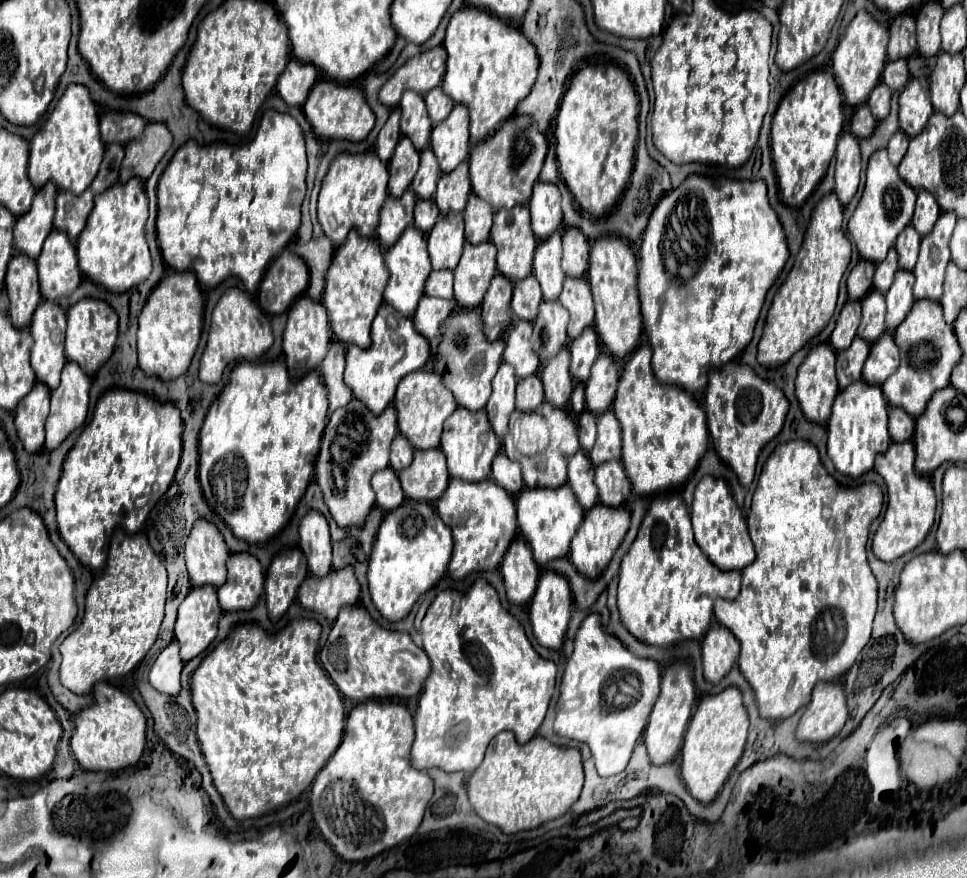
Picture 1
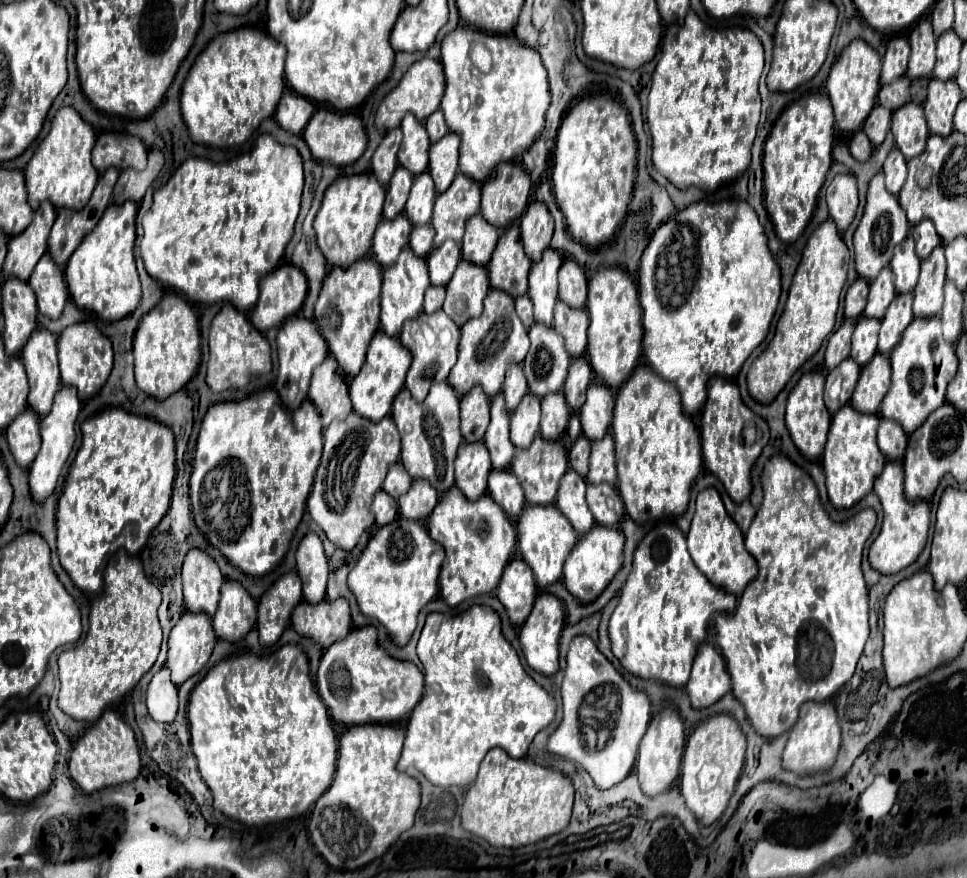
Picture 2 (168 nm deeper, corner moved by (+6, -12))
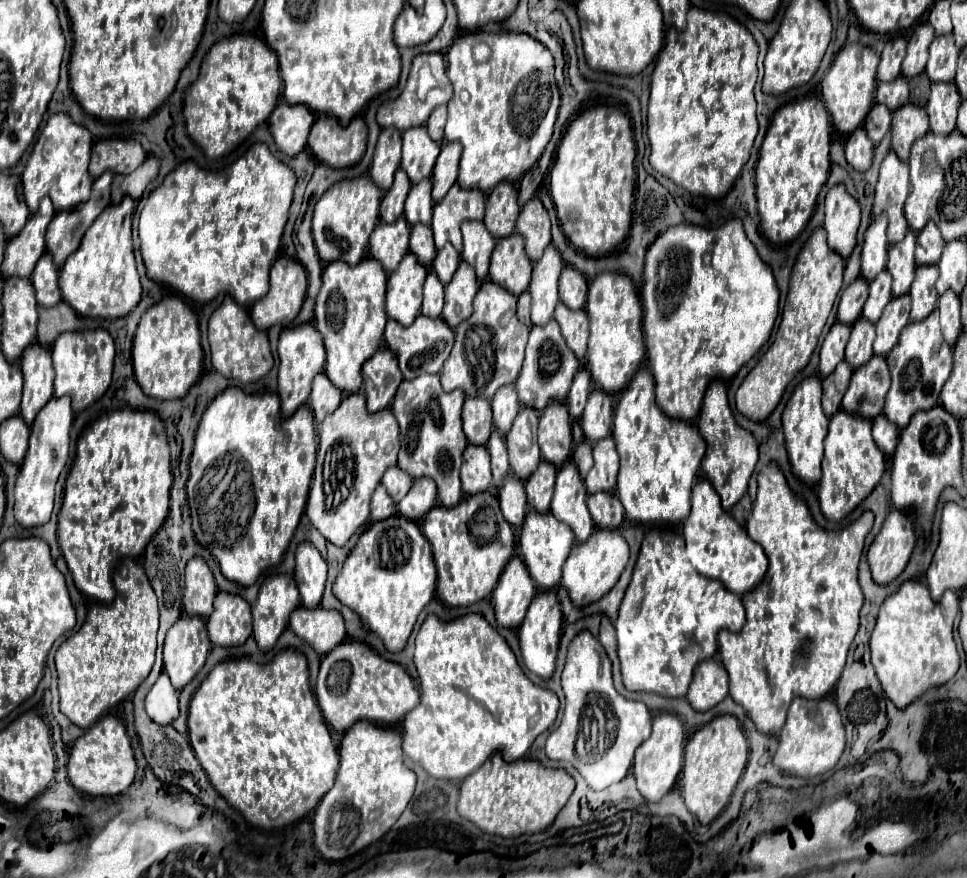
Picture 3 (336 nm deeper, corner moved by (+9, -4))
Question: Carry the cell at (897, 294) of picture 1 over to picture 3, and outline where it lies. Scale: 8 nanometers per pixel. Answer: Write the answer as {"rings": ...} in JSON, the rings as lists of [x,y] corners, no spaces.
{"rings":[[[909,294],[893,298],[891,304],[887,304],[877,322],[877,338],[873,344],[877,356],[887,356],[887,352],[891,352],[891,348],[899,342],[901,330],[909,322],[909,310],[911,310]]]}

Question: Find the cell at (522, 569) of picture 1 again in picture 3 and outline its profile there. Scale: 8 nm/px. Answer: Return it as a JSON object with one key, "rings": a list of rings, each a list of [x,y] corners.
{"rings":[[[513,556],[503,570],[491,598],[497,622],[505,628],[519,628],[533,596],[535,584],[527,572],[527,566],[523,558]]]}

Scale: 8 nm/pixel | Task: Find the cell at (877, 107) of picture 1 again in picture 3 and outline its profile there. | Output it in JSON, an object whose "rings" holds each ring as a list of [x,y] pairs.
{"rings":[[[875,104],[871,108],[871,112],[867,114],[867,120],[863,122],[863,128],[867,130],[867,134],[871,136],[871,140],[875,144],[879,144],[883,140],[883,136],[889,132],[891,128],[891,110],[887,106]]]}

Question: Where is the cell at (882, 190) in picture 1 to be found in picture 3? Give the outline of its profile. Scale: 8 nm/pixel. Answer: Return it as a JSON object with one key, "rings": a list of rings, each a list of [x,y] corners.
{"rings":[[[881,216],[871,222],[865,232],[863,252],[861,252],[861,272],[867,282],[871,282],[879,272],[885,270],[887,262],[887,218]]]}

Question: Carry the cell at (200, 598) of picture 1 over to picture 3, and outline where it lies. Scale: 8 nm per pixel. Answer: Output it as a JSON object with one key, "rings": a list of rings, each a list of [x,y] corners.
{"rings":[[[183,614],[169,628],[163,646],[163,668],[177,690],[185,688],[197,676],[209,650],[211,640],[203,618]]]}

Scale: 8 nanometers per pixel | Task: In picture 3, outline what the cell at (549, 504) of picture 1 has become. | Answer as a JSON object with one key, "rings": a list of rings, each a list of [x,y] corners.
{"rings":[[[535,510],[527,512],[525,524],[519,534],[519,550],[521,550],[521,556],[527,564],[531,578],[535,580],[535,584],[539,588],[549,590],[559,584],[563,562],[565,562],[567,554],[571,552],[573,544],[575,544],[575,536],[573,536],[571,528],[567,528],[567,524],[555,520],[555,516],[551,516],[551,512],[547,512],[547,514],[539,514]]]}

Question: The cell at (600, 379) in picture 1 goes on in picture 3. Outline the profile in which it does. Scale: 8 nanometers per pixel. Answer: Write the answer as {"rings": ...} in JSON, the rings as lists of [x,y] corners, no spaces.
{"rings":[[[593,390],[587,408],[581,418],[581,428],[585,432],[585,438],[595,442],[603,440],[603,436],[611,436],[611,424],[613,424],[613,400],[603,390]]]}

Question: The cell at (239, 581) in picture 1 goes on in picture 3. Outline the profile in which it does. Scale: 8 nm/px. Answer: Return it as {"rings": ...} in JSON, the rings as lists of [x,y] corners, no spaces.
{"rings":[[[219,592],[215,610],[207,618],[207,632],[215,646],[241,646],[251,636],[251,606],[237,594]]]}

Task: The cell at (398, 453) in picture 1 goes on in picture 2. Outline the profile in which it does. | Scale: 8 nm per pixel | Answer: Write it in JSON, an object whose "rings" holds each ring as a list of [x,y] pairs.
{"rings":[[[398,462],[398,464],[390,464],[388,468],[388,474],[386,474],[386,480],[384,480],[384,492],[388,492],[392,498],[398,498],[402,496],[404,492],[408,492],[412,484],[412,476],[406,472],[404,464]]]}

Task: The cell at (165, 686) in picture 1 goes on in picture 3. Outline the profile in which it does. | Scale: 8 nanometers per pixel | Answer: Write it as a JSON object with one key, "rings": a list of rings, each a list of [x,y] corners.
{"rings":[[[161,674],[155,686],[149,690],[145,700],[145,710],[155,724],[173,724],[179,716],[179,692],[171,686],[171,680]]]}

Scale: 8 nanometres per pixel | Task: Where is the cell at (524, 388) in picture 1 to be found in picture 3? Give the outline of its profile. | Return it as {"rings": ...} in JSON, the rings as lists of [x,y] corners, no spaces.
{"rings":[[[521,408],[511,432],[505,436],[513,474],[523,482],[527,480],[527,476],[531,476],[531,472],[535,472],[541,460],[537,446],[537,418],[539,414],[531,408]]]}

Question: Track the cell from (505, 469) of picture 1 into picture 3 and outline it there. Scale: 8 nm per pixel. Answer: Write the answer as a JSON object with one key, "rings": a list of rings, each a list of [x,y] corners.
{"rings":[[[507,476],[503,486],[497,492],[497,498],[501,502],[501,510],[505,520],[515,526],[521,528],[525,514],[527,514],[527,500],[525,500],[525,492],[523,492],[523,482],[515,476]]]}

